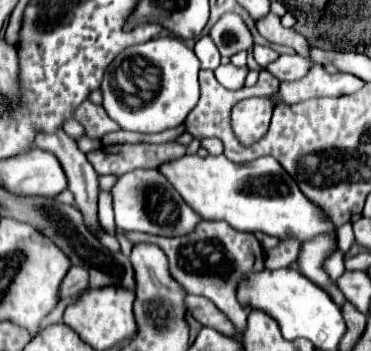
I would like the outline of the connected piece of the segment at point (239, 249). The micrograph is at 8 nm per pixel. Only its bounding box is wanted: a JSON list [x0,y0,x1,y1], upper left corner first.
[115,219,265,333]

